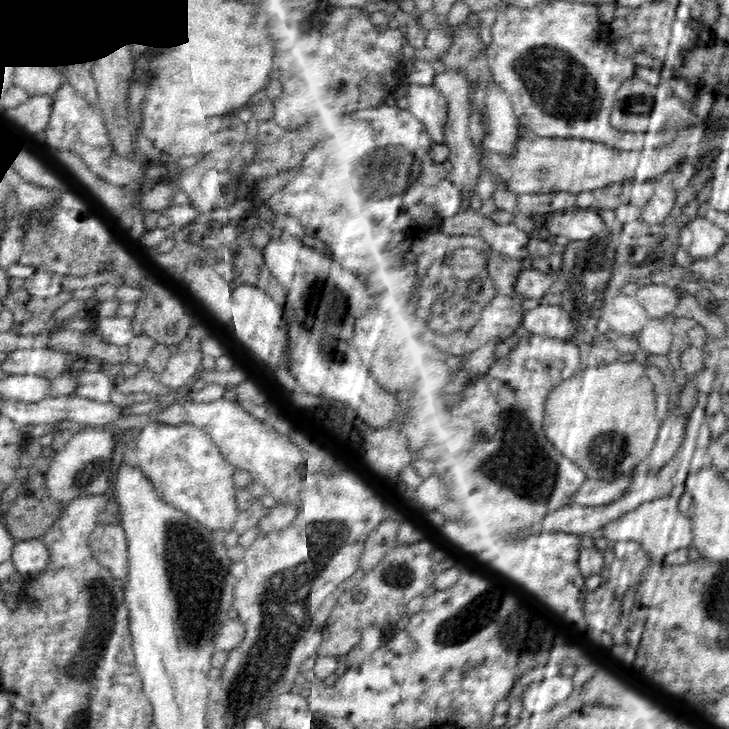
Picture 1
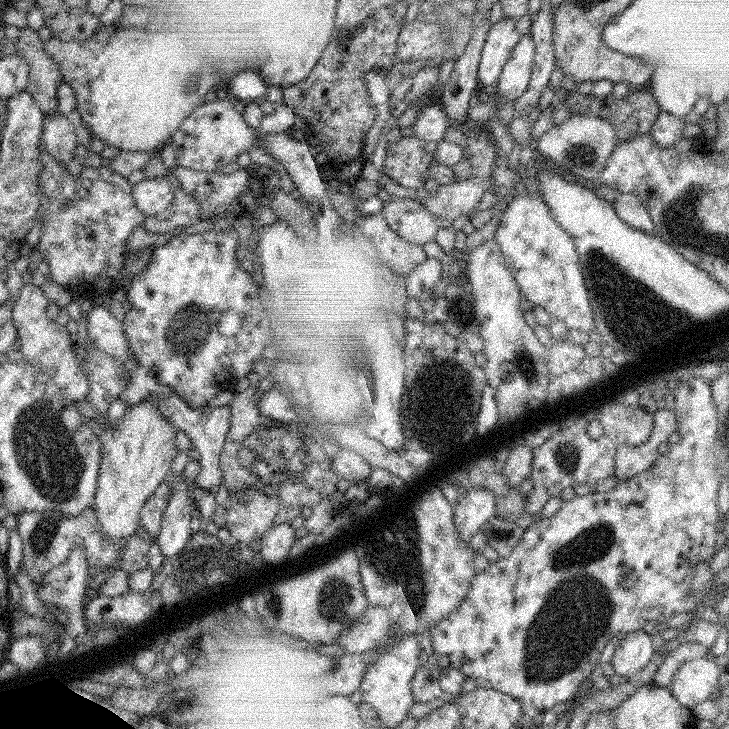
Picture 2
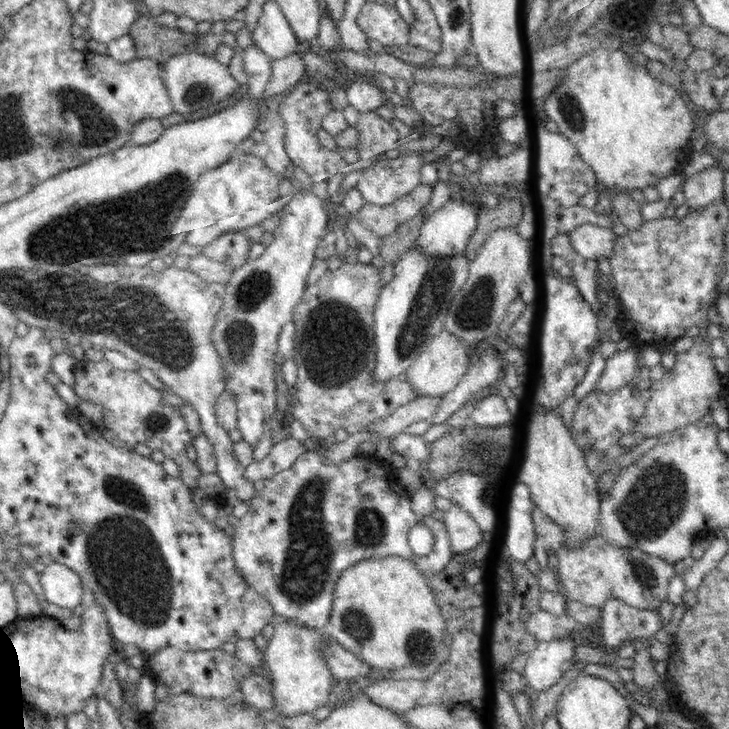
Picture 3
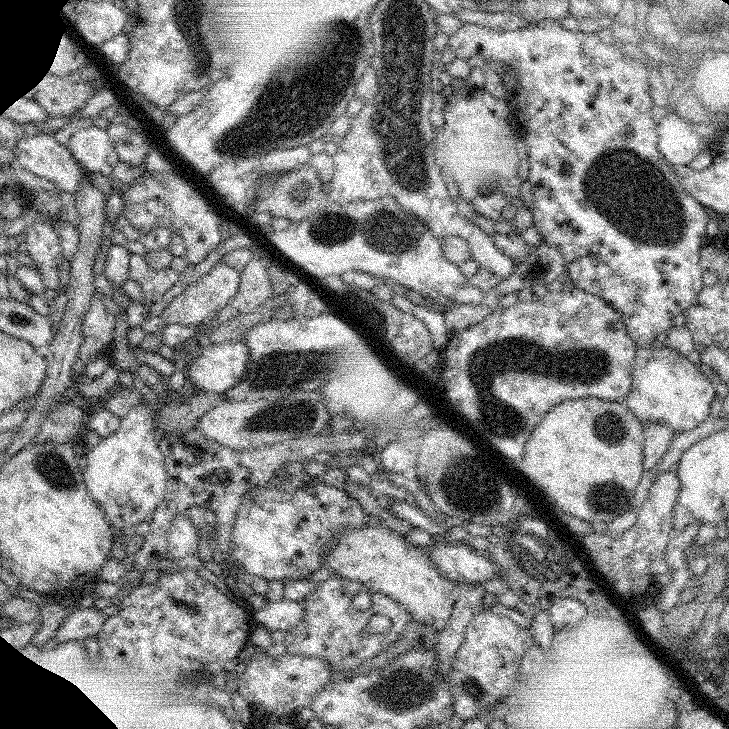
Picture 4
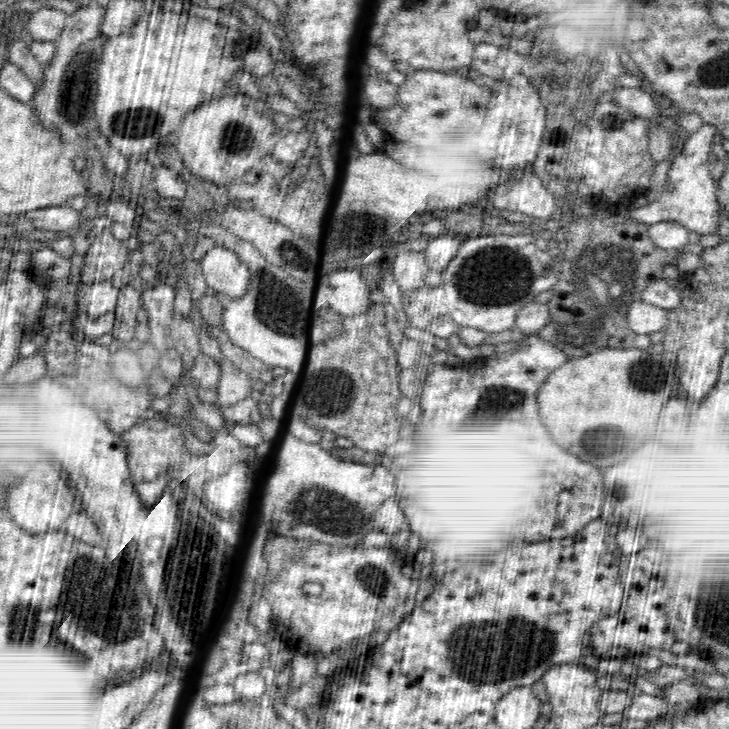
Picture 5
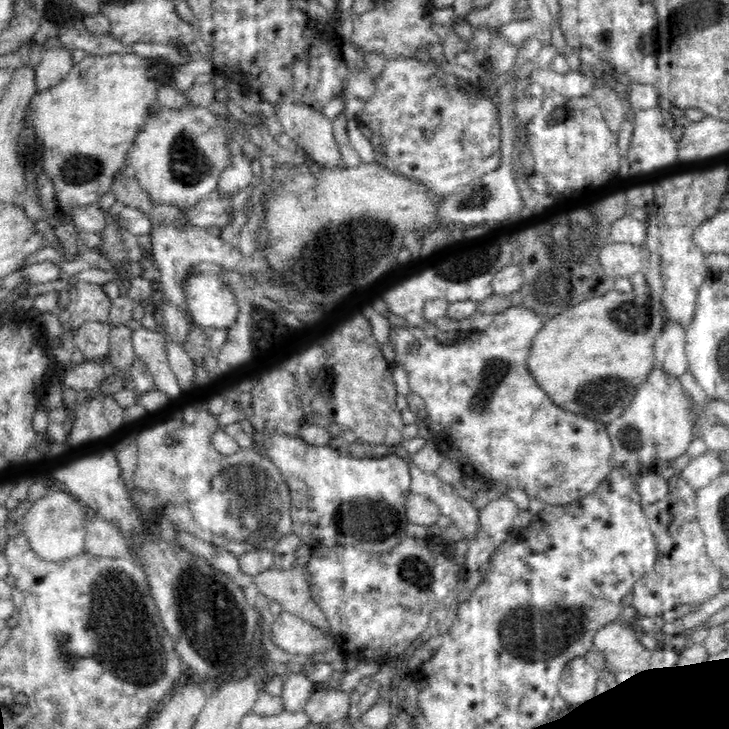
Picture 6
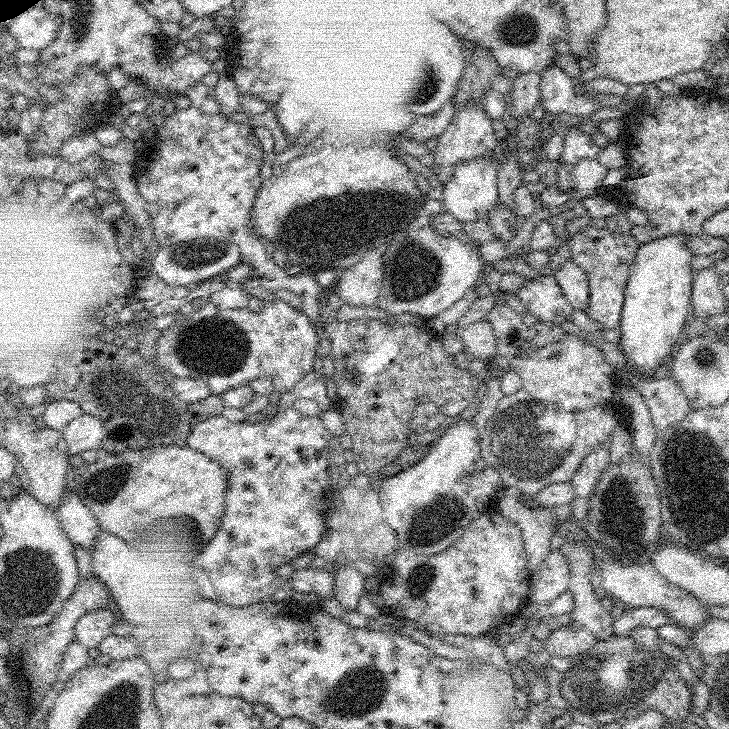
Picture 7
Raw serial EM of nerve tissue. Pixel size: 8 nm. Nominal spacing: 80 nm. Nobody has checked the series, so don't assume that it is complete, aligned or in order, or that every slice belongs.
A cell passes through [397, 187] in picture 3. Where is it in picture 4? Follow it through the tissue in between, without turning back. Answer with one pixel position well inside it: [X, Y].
[216, 289]

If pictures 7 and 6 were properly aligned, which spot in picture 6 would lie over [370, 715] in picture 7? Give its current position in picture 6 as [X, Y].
[532, 661]

